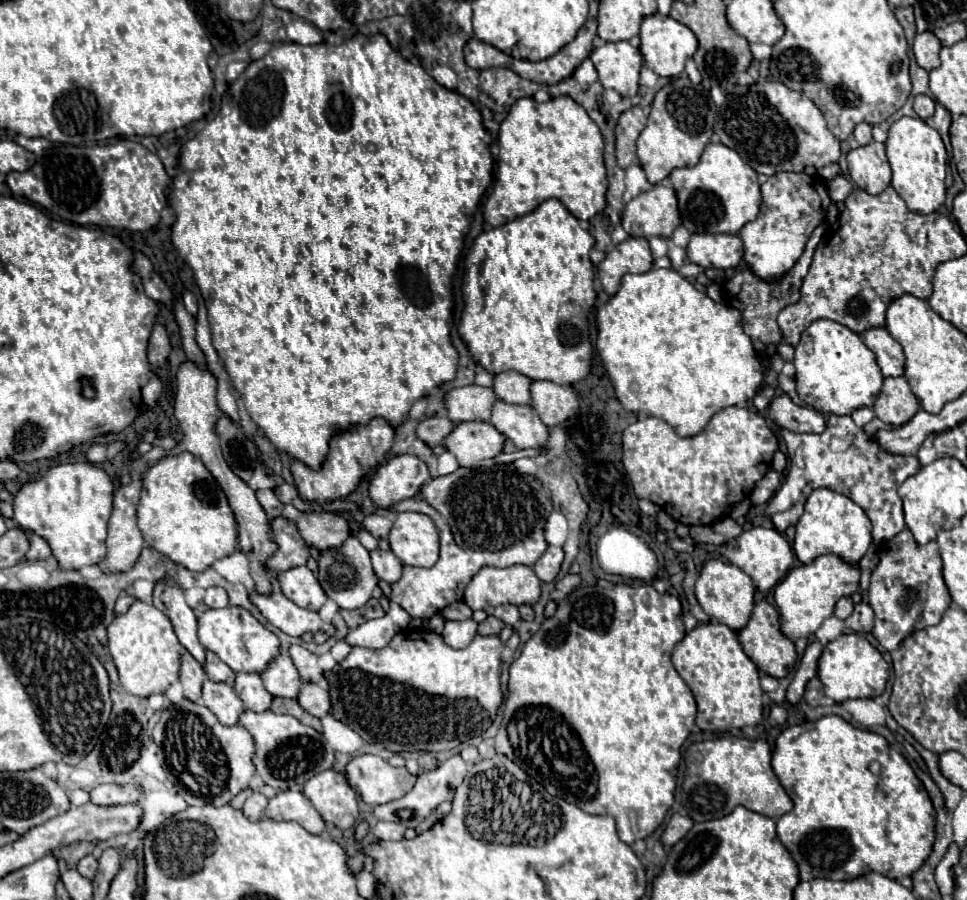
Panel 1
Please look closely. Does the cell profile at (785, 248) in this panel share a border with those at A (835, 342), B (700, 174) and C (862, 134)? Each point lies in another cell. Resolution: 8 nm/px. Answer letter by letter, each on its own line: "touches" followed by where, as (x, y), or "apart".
A: apart
B: touches (759, 208)
C: apart

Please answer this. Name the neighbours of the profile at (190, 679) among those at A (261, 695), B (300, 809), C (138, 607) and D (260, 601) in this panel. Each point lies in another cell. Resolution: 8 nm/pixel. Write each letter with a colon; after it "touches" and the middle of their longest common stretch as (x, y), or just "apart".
A: apart
B: apart
C: touches (179, 665)
D: apart

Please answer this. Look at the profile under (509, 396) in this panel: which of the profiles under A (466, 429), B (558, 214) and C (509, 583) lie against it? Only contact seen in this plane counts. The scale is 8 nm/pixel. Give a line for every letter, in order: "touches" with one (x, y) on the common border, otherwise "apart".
A: apart
B: touches (517, 372)
C: apart

